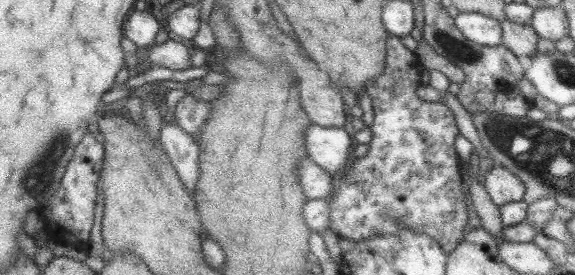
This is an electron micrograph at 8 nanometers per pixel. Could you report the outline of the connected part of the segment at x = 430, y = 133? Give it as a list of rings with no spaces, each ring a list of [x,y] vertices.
[[[388,35],[386,40],[385,69],[375,79],[368,79],[364,93],[371,98],[374,118],[369,129],[371,140],[364,156],[354,157],[343,171],[345,176],[327,203],[330,211],[330,229],[338,238],[347,238],[357,243],[375,237],[394,235],[400,226],[425,235],[448,254],[461,241],[462,231],[469,228],[467,219],[469,211],[463,198],[464,184],[460,159],[453,147],[458,131],[452,112],[441,103],[423,101],[415,91],[420,87],[419,75],[414,66],[417,57],[413,51],[404,46],[399,38]]]

